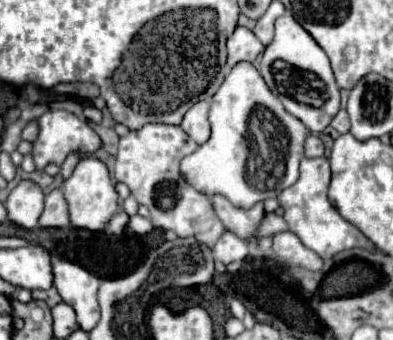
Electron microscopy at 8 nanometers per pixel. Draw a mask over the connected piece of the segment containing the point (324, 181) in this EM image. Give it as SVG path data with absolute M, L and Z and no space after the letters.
M326 157L316 159L302 159L300 163L300 179L284 189L278 195L278 201L284 209L284 219L292 233L298 235L298 239L312 251L316 251L322 259L332 259L336 253L342 253L346 249L370 249L376 251L376 245L362 235L354 225L350 225L342 215L334 209L334 205L328 201L328 187L330 187L330 163Z

